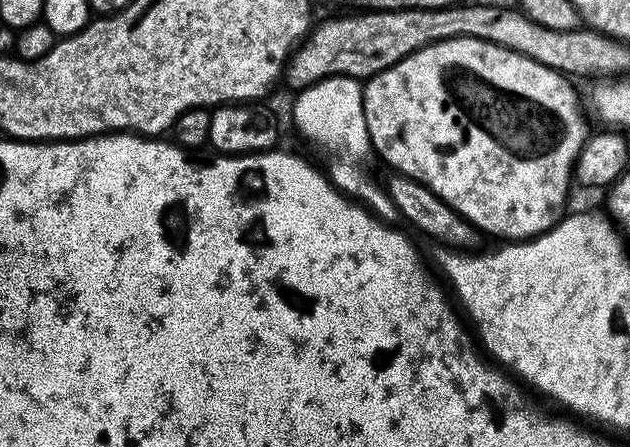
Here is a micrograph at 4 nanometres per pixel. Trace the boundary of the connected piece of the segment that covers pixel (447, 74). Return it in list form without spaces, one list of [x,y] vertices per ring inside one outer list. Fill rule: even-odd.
[[[453,38],[425,46],[397,62],[392,68],[386,68],[379,76],[370,77],[362,85],[365,123],[374,155],[380,156],[389,167],[400,176],[408,176],[424,184],[433,194],[437,194],[453,210],[462,214],[470,224],[488,237],[500,236],[503,242],[526,242],[543,235],[554,228],[564,215],[567,204],[567,191],[573,185],[573,169],[579,152],[587,143],[589,129],[583,117],[583,108],[579,105],[579,96],[564,73],[555,72],[541,62],[530,60],[528,56],[517,54],[508,48],[490,44],[477,38]]]

